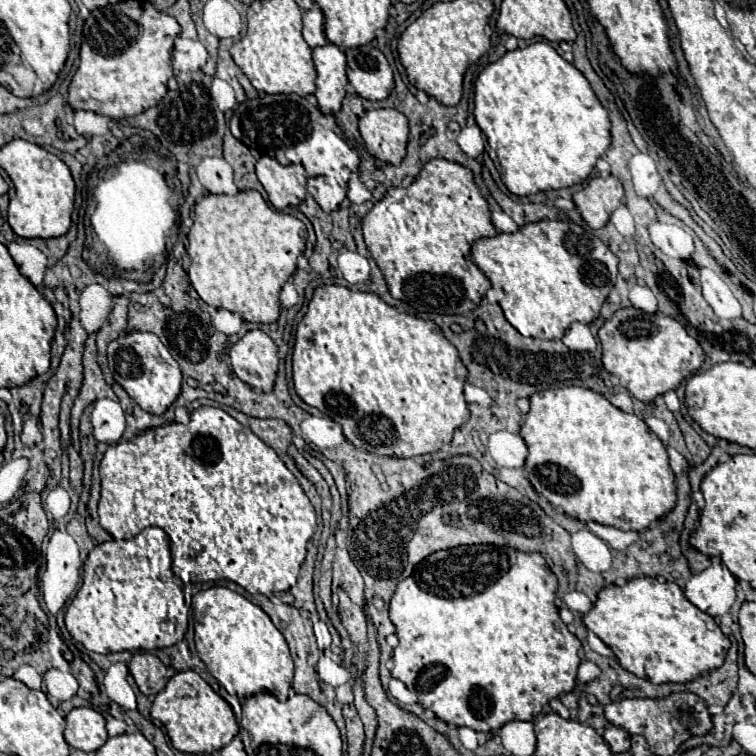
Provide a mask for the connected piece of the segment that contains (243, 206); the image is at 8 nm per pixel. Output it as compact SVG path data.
M244 190L234 196L208 194L194 206L194 224L190 228L188 242L188 256L192 258L188 276L198 296L206 304L214 308L226 308L256 324L270 324L278 320L280 290L294 274L296 258L304 252L306 246L306 228L298 218L268 206L256 190Z

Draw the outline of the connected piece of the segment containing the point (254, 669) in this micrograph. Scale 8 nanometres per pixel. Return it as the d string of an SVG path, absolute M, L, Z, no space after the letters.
M212 586L192 598L192 613L198 656L230 694L246 698L252 694L270 692L280 702L288 698L294 662L284 636L260 606L252 604L234 590Z

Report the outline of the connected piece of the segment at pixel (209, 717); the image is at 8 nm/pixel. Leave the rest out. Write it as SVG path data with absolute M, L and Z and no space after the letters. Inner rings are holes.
M186 670L172 676L162 692L156 694L152 708L152 718L158 718L172 740L172 746L186 754L210 754L224 748L236 734L238 722L230 704L218 696L208 682L204 682L196 672Z

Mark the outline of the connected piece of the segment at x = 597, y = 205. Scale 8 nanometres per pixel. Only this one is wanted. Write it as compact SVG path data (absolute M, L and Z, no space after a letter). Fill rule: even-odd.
M596 176L574 194L574 204L590 228L602 228L610 214L622 204L624 188L616 176Z

